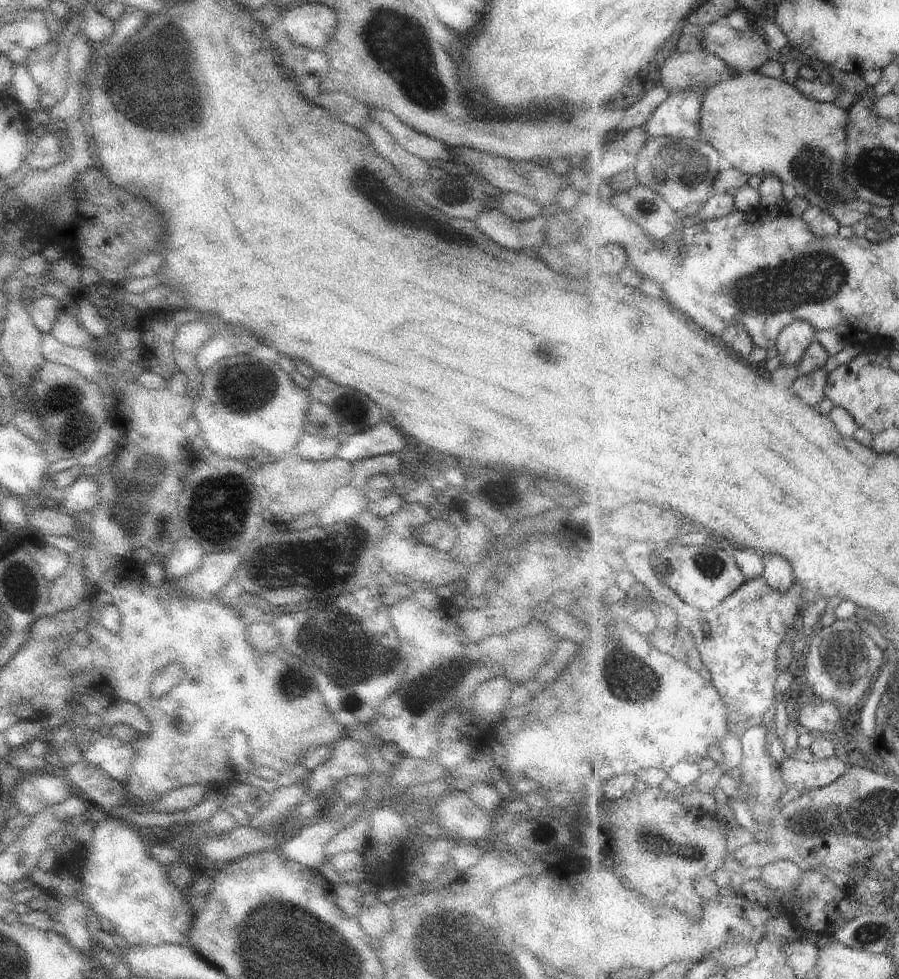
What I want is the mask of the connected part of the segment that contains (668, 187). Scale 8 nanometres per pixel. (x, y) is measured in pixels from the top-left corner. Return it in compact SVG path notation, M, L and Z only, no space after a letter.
M660 136L653 138L642 150L635 167L641 184L662 193L677 211L683 212L686 206L711 199L714 182L720 174L721 152L710 143L698 139Z

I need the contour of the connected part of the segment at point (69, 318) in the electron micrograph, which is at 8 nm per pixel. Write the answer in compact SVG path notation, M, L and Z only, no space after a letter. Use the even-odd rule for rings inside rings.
M64 313L58 316L58 322L52 327L52 334L56 339L74 348L85 348L96 354L98 349L93 348L95 336L88 334L88 331L78 322L74 315Z

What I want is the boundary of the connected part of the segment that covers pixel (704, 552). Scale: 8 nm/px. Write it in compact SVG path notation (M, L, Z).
M670 543L654 553L653 563L658 578L677 592L686 604L706 611L716 608L748 581L746 574L736 562L734 549L728 544L681 545Z

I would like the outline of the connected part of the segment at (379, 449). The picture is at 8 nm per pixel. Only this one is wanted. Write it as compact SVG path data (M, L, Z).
M380 422L378 426L369 428L366 432L351 435L349 440L340 446L338 457L354 463L376 455L400 454L406 446L404 440L408 439L408 436L402 438L402 434L396 432L392 424Z

